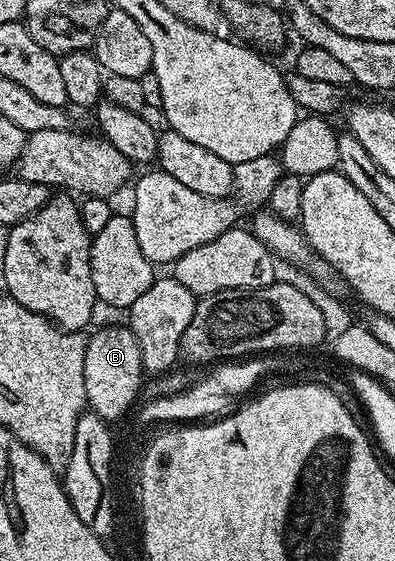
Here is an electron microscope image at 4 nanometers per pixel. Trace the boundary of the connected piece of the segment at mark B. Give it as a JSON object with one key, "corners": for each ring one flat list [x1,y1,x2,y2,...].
{"corners":[[101,327,93,336,88,336,83,365,83,385,87,407,92,414,106,421,121,419,129,410,130,414,138,402,141,375,145,374,139,341,135,339,135,333,130,327]]}

